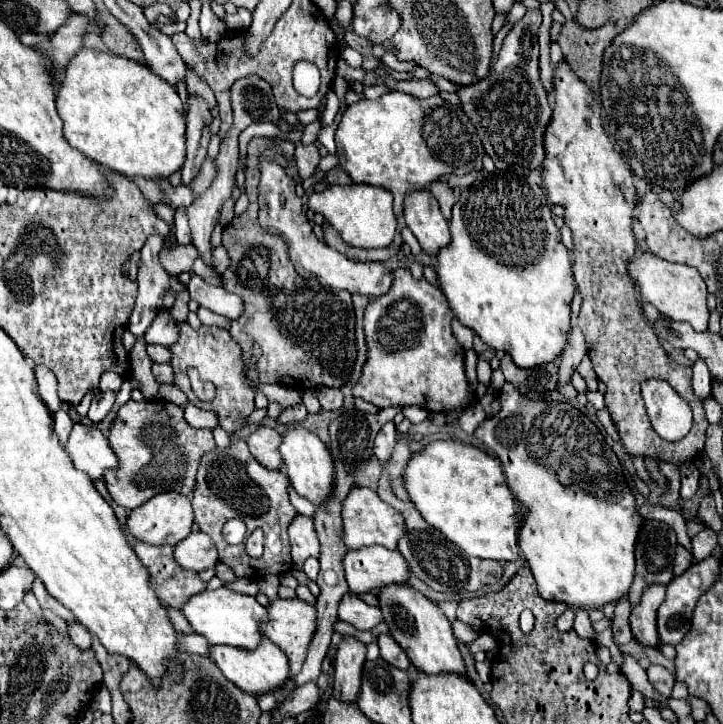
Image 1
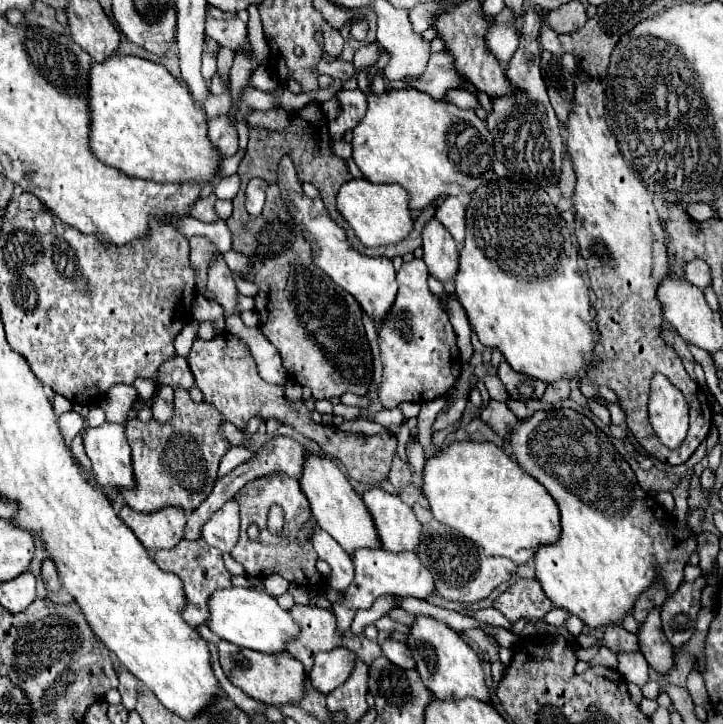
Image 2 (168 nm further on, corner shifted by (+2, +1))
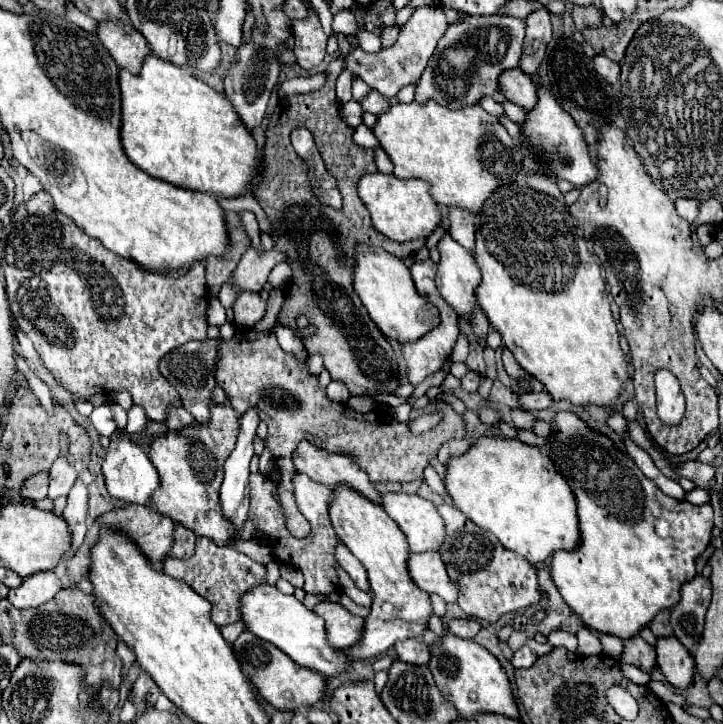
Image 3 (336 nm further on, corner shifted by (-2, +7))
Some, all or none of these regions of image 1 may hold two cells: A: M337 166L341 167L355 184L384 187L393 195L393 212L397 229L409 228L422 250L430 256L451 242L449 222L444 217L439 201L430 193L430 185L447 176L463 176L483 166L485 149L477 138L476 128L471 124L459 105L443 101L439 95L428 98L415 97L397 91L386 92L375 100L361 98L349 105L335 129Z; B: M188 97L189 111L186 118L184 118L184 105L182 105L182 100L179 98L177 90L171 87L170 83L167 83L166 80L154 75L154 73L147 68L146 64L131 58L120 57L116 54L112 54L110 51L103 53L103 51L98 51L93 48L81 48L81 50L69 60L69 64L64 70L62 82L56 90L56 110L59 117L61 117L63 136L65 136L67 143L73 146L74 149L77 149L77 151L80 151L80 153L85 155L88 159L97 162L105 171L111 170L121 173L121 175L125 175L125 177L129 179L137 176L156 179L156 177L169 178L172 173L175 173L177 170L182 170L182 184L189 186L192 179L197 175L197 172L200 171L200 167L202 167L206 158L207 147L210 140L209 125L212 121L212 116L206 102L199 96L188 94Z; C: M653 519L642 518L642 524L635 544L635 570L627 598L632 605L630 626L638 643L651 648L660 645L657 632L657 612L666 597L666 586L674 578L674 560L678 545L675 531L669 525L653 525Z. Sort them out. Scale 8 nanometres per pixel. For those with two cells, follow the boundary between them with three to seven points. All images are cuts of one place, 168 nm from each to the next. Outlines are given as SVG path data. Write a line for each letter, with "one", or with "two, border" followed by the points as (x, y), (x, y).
A: two, border (429, 190), (427, 188), (411, 190), (403, 198), (402, 215), (406, 225)
B: two, border (186, 118), (185, 155), (182, 169)
C: two, border (666, 585), (653, 582), (641, 593), (639, 602), (632, 606)

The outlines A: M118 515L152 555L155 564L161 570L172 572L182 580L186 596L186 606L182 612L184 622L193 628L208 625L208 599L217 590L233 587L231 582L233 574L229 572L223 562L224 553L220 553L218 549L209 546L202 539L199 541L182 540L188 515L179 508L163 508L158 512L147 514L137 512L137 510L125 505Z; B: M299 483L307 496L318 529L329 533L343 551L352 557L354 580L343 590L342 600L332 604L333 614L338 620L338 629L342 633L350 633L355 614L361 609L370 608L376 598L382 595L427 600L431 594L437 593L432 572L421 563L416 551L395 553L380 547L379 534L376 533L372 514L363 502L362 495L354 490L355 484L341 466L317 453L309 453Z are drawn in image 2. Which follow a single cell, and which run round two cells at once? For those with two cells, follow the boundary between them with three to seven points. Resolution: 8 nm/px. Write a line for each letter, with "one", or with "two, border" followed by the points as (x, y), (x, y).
A: two, border (181, 540), (174, 546), (155, 550), (151, 554)
B: two, border (379, 548), (360, 548), (352, 557)

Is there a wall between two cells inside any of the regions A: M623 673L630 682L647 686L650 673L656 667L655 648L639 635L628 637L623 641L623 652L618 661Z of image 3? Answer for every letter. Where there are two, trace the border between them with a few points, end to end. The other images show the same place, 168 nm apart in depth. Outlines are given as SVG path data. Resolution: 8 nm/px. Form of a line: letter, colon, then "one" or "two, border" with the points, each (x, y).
A: two, border (620, 664), (632, 664), (649, 673)

